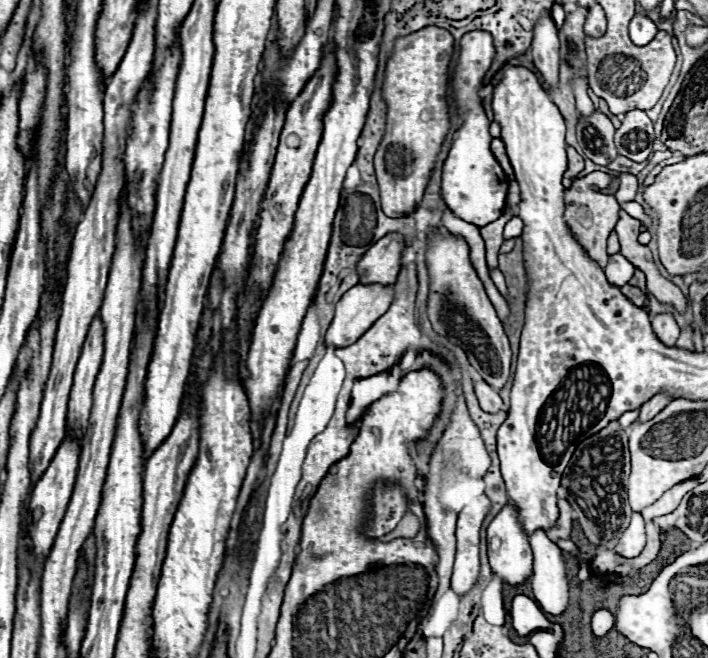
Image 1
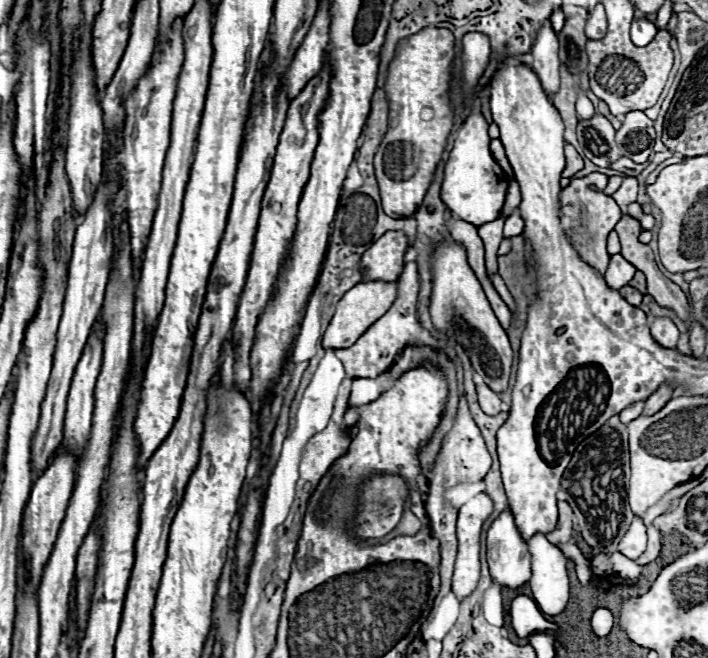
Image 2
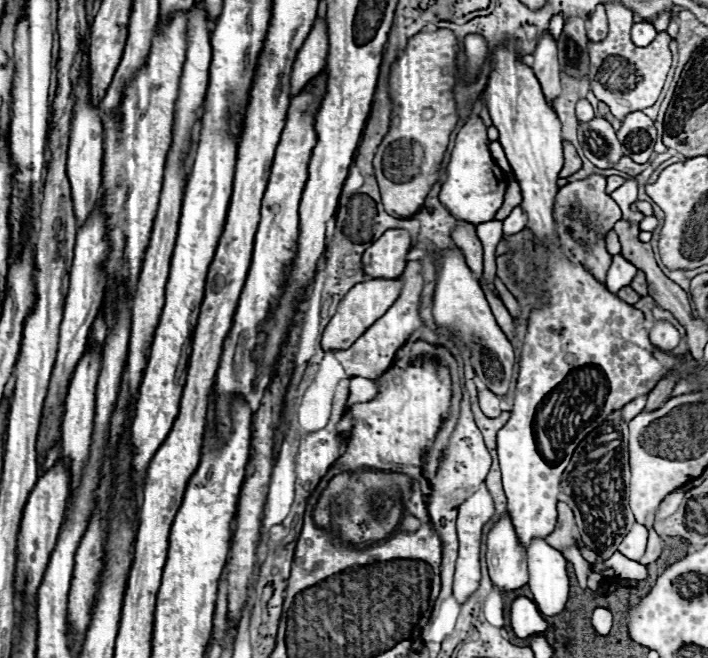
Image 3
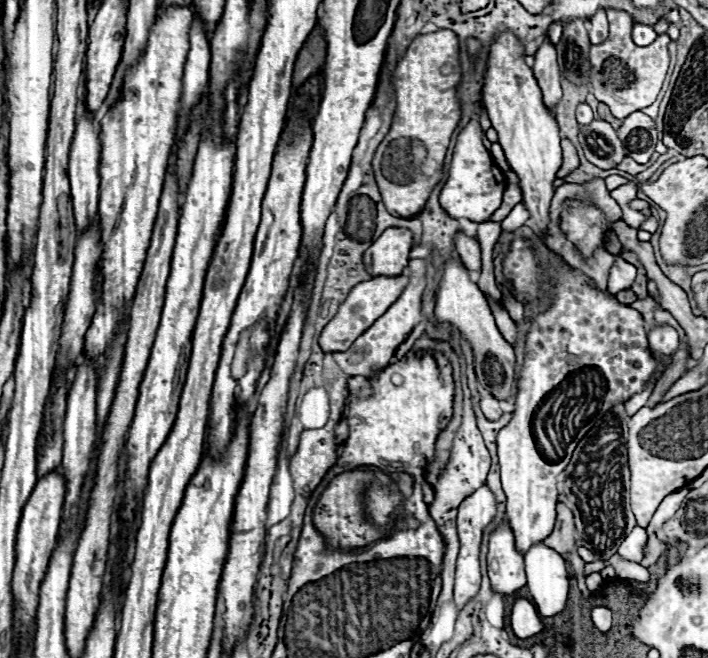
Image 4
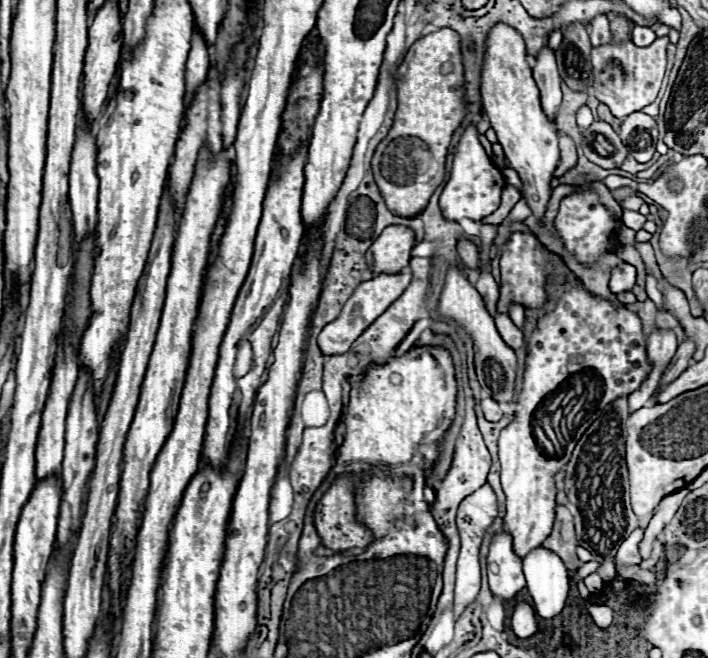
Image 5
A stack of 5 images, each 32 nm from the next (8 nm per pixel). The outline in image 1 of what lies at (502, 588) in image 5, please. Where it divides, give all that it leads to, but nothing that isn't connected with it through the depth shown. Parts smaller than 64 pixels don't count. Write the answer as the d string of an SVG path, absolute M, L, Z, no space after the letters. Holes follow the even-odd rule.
M510 502L506 506L502 506L502 510L494 516L494 520L488 526L488 560L490 560L492 572L508 584L520 584L532 574L532 556L530 556L528 534L518 520L518 508L514 508L514 504L510 504Z

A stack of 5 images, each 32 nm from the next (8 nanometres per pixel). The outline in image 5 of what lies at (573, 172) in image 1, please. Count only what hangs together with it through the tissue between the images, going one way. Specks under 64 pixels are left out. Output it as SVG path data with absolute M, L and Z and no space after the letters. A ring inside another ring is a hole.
M560 136L560 164L558 168L554 170L554 176L560 178L564 176L570 168L574 168L578 162L578 156L576 156L576 146L574 142L568 138L568 136Z

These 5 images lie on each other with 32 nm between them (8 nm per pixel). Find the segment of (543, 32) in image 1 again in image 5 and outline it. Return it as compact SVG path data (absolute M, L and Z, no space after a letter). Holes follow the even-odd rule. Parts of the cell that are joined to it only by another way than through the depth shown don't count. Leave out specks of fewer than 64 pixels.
M550 46L538 52L536 66L532 70L534 70L534 80L540 88L542 108L548 114L548 118L554 120L558 114L558 106L562 102L562 92L560 92L560 74L556 68L556 56Z

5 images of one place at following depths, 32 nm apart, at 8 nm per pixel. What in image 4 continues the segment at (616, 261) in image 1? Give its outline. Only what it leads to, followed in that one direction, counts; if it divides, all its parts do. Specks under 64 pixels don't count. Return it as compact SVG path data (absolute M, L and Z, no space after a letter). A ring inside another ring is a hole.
M616 256L616 262L610 268L610 276L608 276L608 292L618 294L620 290L630 288L634 278L636 278L636 266L632 266L624 258Z

